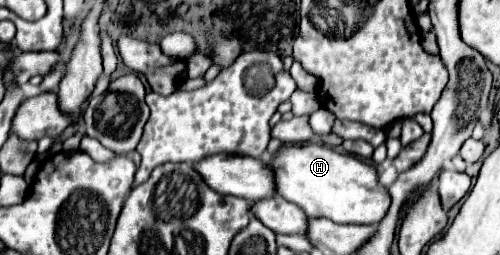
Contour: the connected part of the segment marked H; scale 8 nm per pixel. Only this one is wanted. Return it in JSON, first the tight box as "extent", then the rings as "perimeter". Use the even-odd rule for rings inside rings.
{"extent":[270,144,392,224],"perimeter":[[[326,144],[284,146],[270,162],[278,194],[298,204],[310,218],[330,218],[340,224],[378,224],[388,214],[392,200],[388,188],[378,182],[372,162],[338,152]]]}

